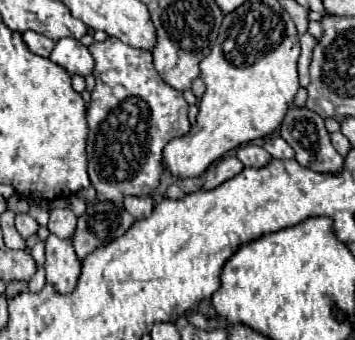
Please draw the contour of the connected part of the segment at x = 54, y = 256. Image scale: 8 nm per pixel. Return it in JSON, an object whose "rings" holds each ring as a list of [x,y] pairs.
{"rings":[[[49,235],[45,239],[45,273],[47,283],[53,285],[55,291],[71,293],[75,289],[81,263],[69,239],[59,239],[57,235]]]}

